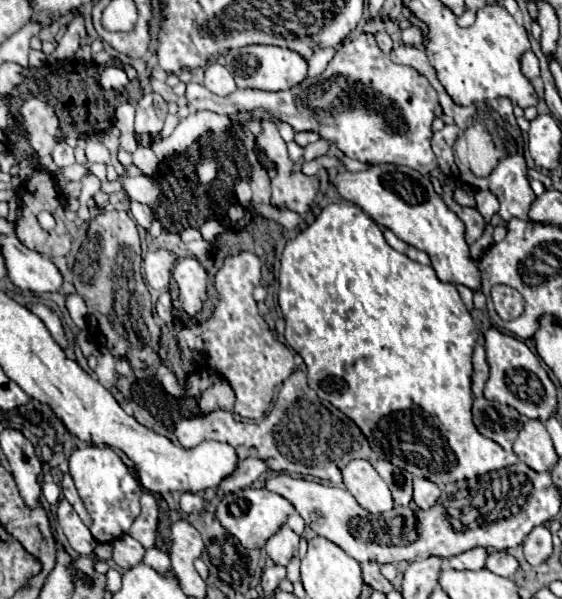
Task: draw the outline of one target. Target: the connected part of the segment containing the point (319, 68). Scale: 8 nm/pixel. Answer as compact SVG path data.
M320 48L320 50L316 50L308 61L308 77L322 74L334 57L334 52L336 52L334 48Z

